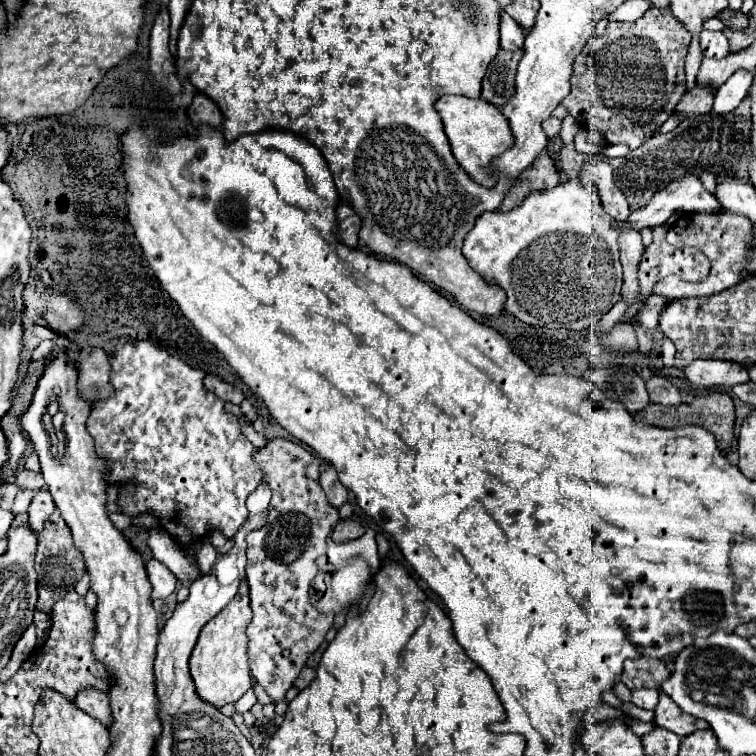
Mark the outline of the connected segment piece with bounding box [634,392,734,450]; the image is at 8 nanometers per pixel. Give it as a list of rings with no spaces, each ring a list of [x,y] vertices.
[[[724,392],[696,396],[690,404],[678,404],[678,406],[648,404],[644,410],[640,410],[634,416],[634,420],[650,424],[650,426],[662,426],[662,428],[676,428],[676,426],[686,426],[686,424],[702,426],[716,436],[720,450],[728,450],[732,446],[732,440],[734,440],[734,402],[732,402],[730,394],[724,394]]]

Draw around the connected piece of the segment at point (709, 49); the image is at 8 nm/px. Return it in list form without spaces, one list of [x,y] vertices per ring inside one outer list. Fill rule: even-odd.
[[[702,30],[700,32],[700,46],[702,46],[702,52],[706,58],[726,58],[730,54],[728,40],[722,32]]]

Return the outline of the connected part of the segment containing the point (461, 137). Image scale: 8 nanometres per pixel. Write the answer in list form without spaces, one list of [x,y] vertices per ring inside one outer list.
[[[442,96],[436,102],[436,110],[442,116],[446,136],[452,146],[452,154],[458,160],[458,164],[470,174],[472,180],[482,184],[484,188],[496,186],[496,172],[490,172],[490,164],[494,158],[498,158],[502,152],[510,150],[514,146],[514,134],[510,130],[508,120],[502,116],[498,108],[492,108],[486,100],[478,98],[466,98],[466,96]]]

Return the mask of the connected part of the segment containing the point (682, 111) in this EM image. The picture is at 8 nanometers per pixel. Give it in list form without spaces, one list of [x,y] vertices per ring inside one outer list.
[[[696,84],[692,90],[688,90],[682,100],[678,102],[676,108],[676,116],[680,120],[688,120],[688,118],[696,118],[700,114],[706,114],[712,110],[714,104],[714,96],[716,96],[716,88],[712,86],[702,86]]]

